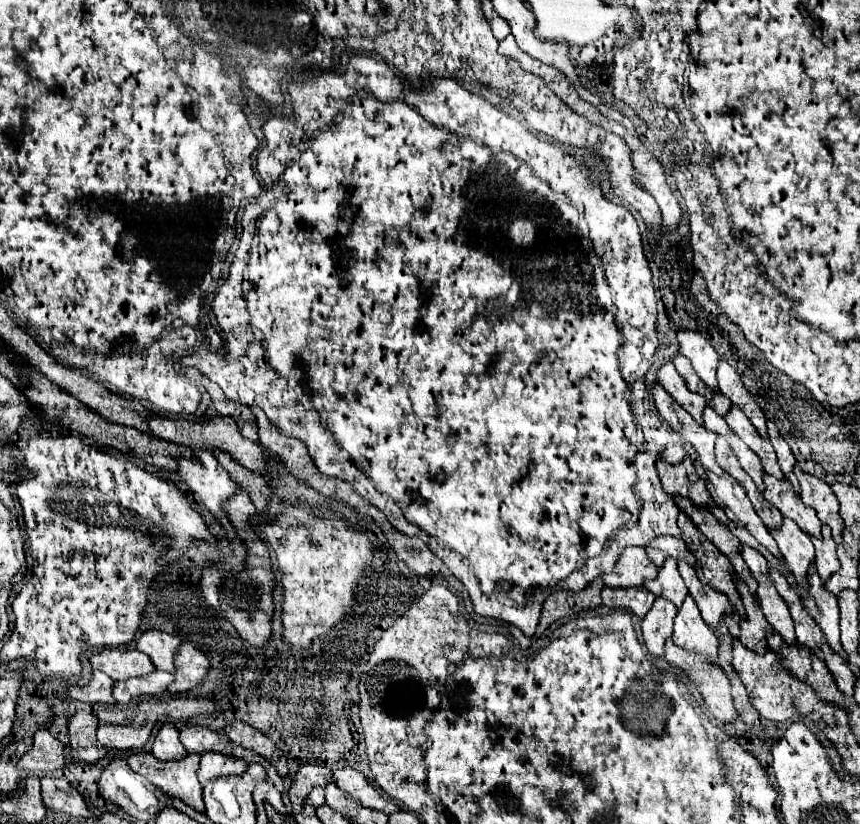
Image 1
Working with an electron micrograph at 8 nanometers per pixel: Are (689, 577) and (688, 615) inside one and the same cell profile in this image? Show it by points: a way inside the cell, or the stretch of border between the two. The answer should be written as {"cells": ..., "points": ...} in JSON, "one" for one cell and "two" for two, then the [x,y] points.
{"cells":"two","points":[[689,594],[692,595],[694,602],[697,602],[698,610],[701,612],[706,626],[709,626],[710,630],[716,632]]}

